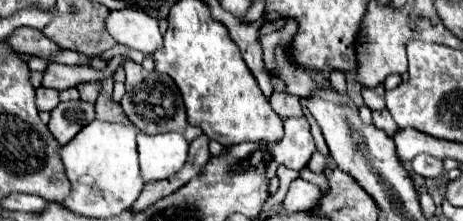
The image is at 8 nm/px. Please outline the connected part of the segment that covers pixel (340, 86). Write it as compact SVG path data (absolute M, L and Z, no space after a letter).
M339 70L332 71L329 75L329 81L334 90L342 95L347 94L345 73Z

